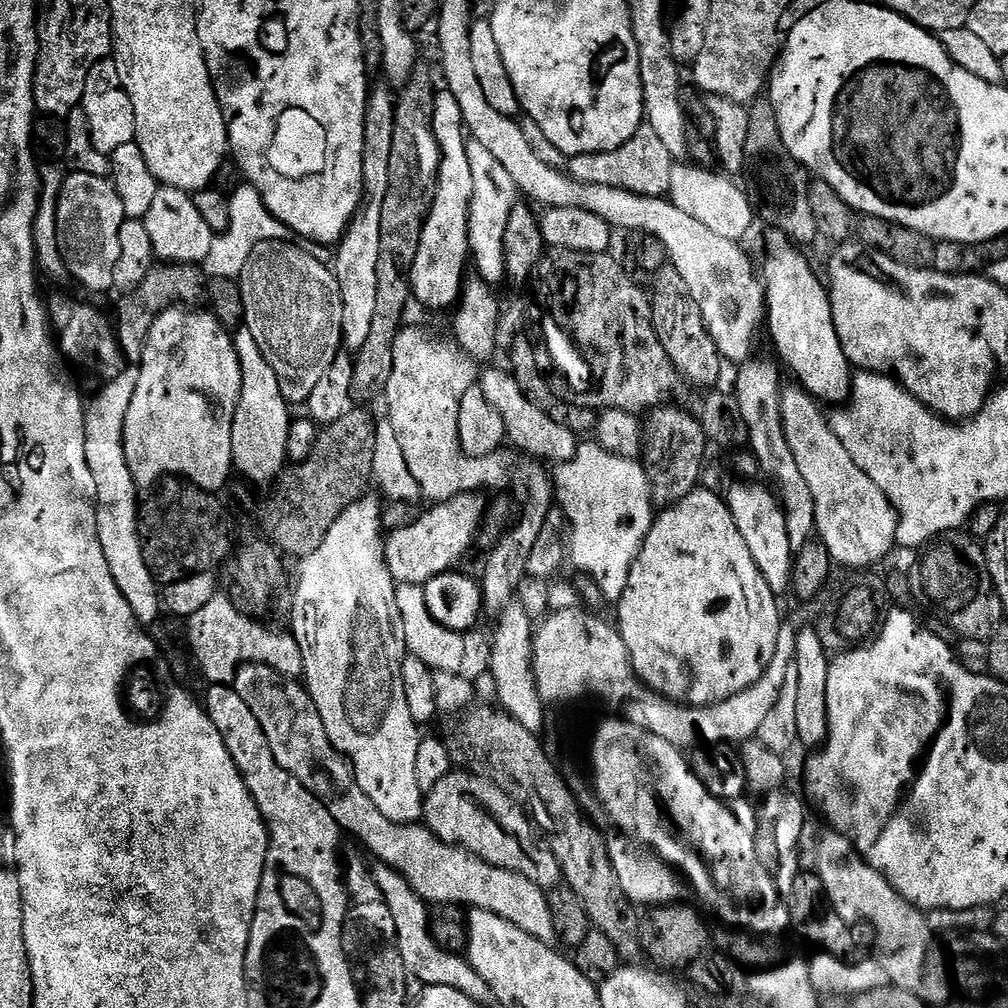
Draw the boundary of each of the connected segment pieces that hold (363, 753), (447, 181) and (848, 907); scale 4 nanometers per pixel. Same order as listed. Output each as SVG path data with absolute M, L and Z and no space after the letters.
M372 494L361 496L330 526L322 546L303 557L304 569L300 581L297 579L294 584L290 631L302 650L303 683L314 698L314 706L318 706L318 714L322 714L330 742L352 765L358 786L390 822L414 824L424 814L425 793L420 791L414 770L422 732L410 718L406 686L402 686L402 666L409 651L402 614L396 605L398 585L384 557L381 513L381 501L376 501Z
M447 90L439 91L435 98L434 122L432 123L435 140L442 153L438 188L442 193L433 203L435 215L428 223L423 247L418 249L418 258L410 270L410 283L415 303L425 304L428 308L448 308L459 301L462 285L465 283L464 267L469 267L468 250L468 211L474 198L474 174L468 157L468 140L462 110L454 102L454 94Z
M828 830L825 833L816 844L815 867L832 909L846 923L853 926L869 924L876 931L876 948L880 951L878 959L886 968L891 983L922 998L925 1006L946 1003L948 995L953 995L954 985L950 979L949 965L944 965L945 953L942 948L940 953L936 936L928 925L929 917L906 902L906 898L902 898L902 894L890 886L887 878L860 855L851 840L847 840L841 832Z

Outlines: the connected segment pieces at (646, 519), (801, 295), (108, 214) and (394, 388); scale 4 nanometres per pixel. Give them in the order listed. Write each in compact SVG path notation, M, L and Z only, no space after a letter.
M591 442L592 444L581 443L576 449L576 456L569 460L563 461L559 465L560 468L557 472L554 472L554 496L558 501L558 508L564 511L566 519L572 523L572 537L566 540L567 547L570 549L570 556L572 552L572 564L580 572L589 572L591 579L598 585L603 599L606 601L612 600L612 602L619 601L620 596L626 590L626 582L630 578L630 570L632 564L636 561L636 556L640 553L640 547L644 545L644 539L648 536L648 531L652 528L652 522L654 519L654 505L652 502L652 486L648 481L648 472L644 468L643 463L639 459L629 458L626 456L615 456L612 452L608 452L602 447L599 442Z
M775 230L767 234L768 261L764 272L762 268L762 280L766 285L766 332L772 335L772 344L784 359L783 367L788 367L800 379L797 380L799 387L821 405L843 405L852 394L854 369L834 330L825 281L816 277L811 262L786 234Z
M72 172L65 175L58 198L58 250L68 267L69 277L92 292L113 291L114 266L118 263L118 230L122 230L125 214L122 198L109 178Z
M401 327L394 342L394 370L390 374L388 391L387 419L394 426L394 434L398 434L398 443L402 445L402 458L406 458L406 466L410 466L410 474L414 474L414 482L418 482L421 493L429 496L429 501L449 500L463 492L480 492L484 488L504 490L511 478L512 464L503 454L472 459L465 456L460 449L460 431L458 416L462 406L462 398L466 390L477 383L478 371L473 357L465 354L455 343L447 344L444 340L435 340L427 336L420 328Z

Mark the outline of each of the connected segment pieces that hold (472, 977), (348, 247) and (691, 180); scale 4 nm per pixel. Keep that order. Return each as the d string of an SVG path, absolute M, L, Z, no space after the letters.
M383 866L377 867L374 872L376 878L376 892L379 899L390 906L390 914L394 914L394 930L398 930L398 950L402 954L402 962L406 966L409 977L413 981L421 980L421 985L431 986L450 986L462 990L474 1002L482 1006L488 1006L493 1003L494 997L490 986L482 982L482 978L472 969L463 955L442 950L434 942L432 931L428 929L428 918L430 915L429 905L418 895L406 882L402 874L398 874L392 868Z
M387 83L373 87L368 94L368 105L364 115L363 134L363 198L352 216L343 238L337 245L332 269L342 292L343 347L350 352L360 351L370 334L371 319L378 303L378 261L381 249L382 205L390 186L390 157L394 142L394 114L396 102L394 92Z
M678 162L671 168L668 198L676 209L689 215L690 218L697 219L714 234L740 242L749 232L753 222L756 222L756 215L747 193L733 182L735 181L723 173Z

